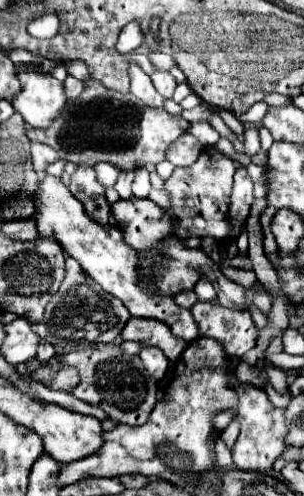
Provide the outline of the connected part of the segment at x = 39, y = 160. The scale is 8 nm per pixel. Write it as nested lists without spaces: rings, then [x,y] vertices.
[[[32,143],[32,163],[38,173],[44,171],[56,159],[58,159],[58,153],[54,149],[50,149],[48,145],[42,145],[42,143]]]

